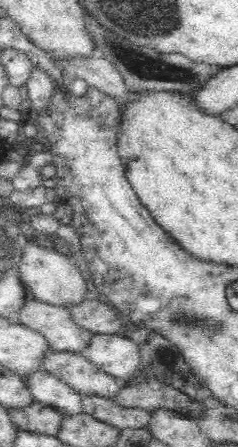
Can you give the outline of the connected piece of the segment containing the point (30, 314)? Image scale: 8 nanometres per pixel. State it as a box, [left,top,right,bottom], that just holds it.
[18,297,91,354]

